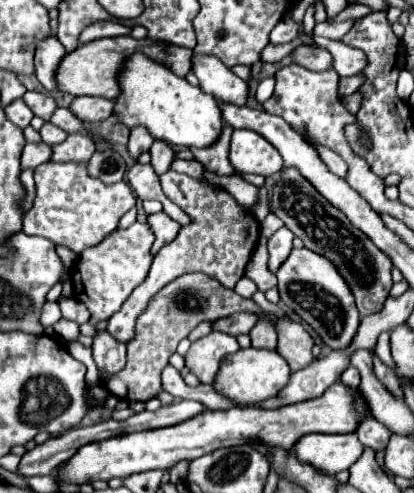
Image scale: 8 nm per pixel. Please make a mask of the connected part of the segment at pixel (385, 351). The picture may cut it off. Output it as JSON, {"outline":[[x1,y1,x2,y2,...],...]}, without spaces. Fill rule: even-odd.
{"outline":[[388,332,380,333,378,337,378,343,376,343,376,355,390,367,396,371,396,363,392,361,391,348,390,348,390,336]]}

